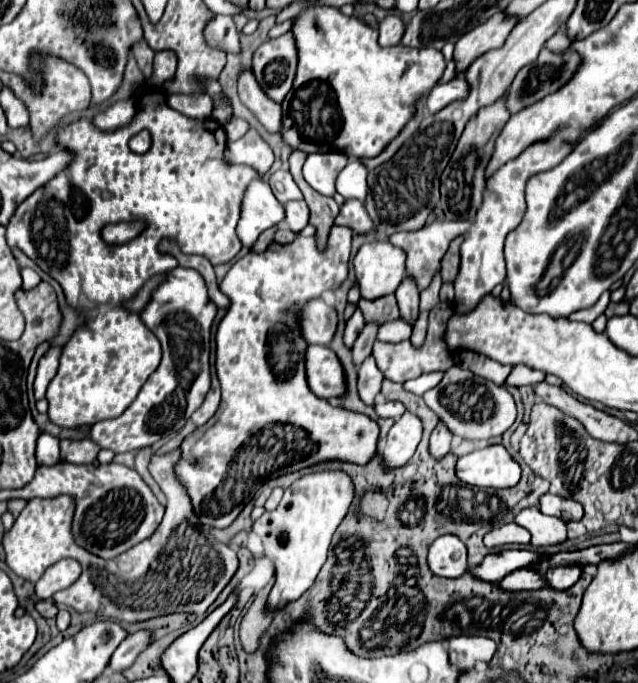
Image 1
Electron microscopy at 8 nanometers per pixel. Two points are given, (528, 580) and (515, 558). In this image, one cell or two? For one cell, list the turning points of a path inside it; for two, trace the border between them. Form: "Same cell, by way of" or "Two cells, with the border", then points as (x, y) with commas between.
Two cells, with the border (496, 583), (500, 581), (500, 579), (503, 579), (506, 575), (512, 573), (512, 571), (517, 571), (518, 569), (523, 568), (529, 568)

